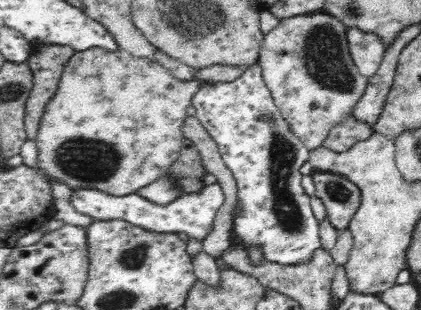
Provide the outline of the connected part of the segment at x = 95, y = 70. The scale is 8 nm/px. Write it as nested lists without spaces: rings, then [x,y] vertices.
[[[88,48],[84,52],[74,52],[68,60],[56,96],[46,104],[36,144],[40,150],[40,166],[50,176],[66,182],[72,190],[76,188],[98,188],[112,196],[138,194],[138,188],[148,186],[170,168],[180,158],[186,122],[186,108],[198,92],[198,80],[184,82],[176,78],[160,62],[148,58],[130,56],[126,50],[106,50]]]

